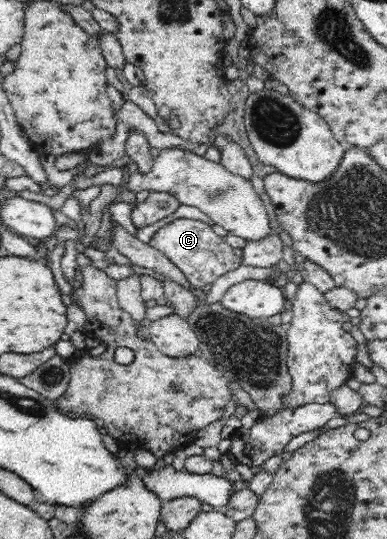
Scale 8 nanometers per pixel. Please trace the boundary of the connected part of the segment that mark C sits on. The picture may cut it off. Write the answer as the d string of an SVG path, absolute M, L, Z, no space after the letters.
M175 219L160 228L149 244L162 251L182 271L193 291L212 284L222 274L236 270L241 265L241 258L234 255L233 248L226 243L226 239L216 235L210 225L200 220Z

